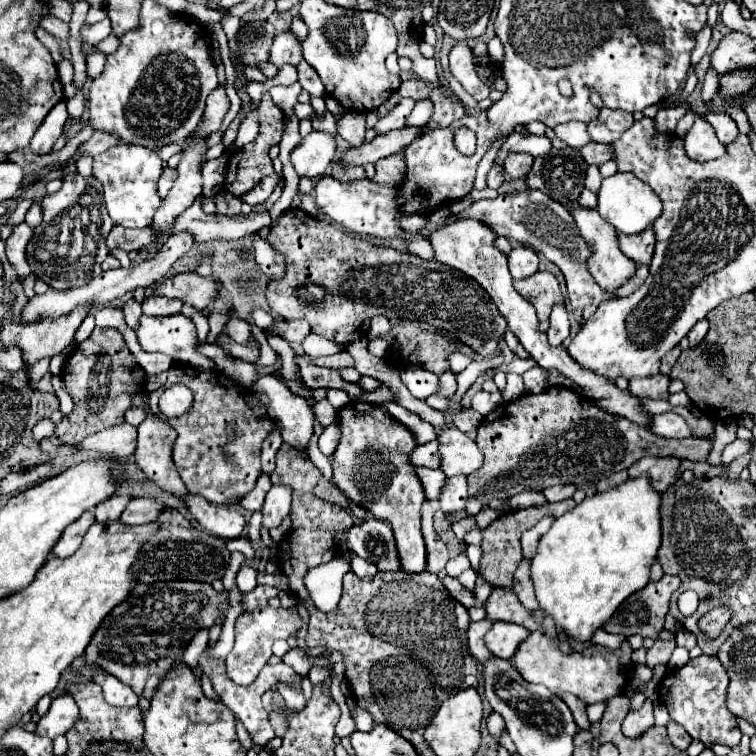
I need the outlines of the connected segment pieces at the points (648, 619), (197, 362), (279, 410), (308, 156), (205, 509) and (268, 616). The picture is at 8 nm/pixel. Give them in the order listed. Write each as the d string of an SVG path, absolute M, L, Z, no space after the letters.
M662 576L658 582L650 582L646 588L638 590L636 594L632 594L630 598L626 598L626 602L614 612L614 616L604 622L604 630L610 634L622 634L622 636L634 636L640 634L644 638L656 638L658 632L664 628L664 618L668 614L668 602L674 590L678 590L680 586L680 578L678 576Z
M142 314L136 328L138 344L144 352L162 352L170 358L180 358L197 371L217 370L216 364L196 352L194 322L182 314L176 316L146 316Z
M266 375L252 386L254 396L266 404L268 414L276 418L282 440L298 452L308 452L308 442L314 436L314 414L308 402L292 394L280 380Z
M312 130L306 138L302 138L302 142L294 148L290 156L298 176L316 178L326 172L336 156L336 136Z
M188 494L184 504L188 512L198 520L198 524L210 534L224 540L242 536L246 520L240 510L230 506L214 506L214 504L208 504L204 498L192 496L192 494Z
M264 606L264 610L254 610L252 614L242 614L236 620L234 650L226 658L228 676L236 684L248 686L252 680L256 680L256 676L260 674L260 670L266 666L268 658L272 656L272 644L274 644L274 640L278 640L278 638L286 640L286 638L294 636L300 628L302 628L302 618L298 614L294 614L292 610L284 610L284 608Z

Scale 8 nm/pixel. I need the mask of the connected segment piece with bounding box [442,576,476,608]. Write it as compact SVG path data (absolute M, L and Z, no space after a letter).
M446 576L444 580L442 580L442 584L450 590L450 594L462 604L462 606L466 606L466 608L472 608L474 604L476 604L476 600L474 600L474 596L456 580L456 578L450 578L450 576Z

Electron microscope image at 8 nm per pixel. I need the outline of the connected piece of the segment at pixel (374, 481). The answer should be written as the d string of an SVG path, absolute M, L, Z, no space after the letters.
M350 402L340 410L340 426L342 426L342 438L332 458L332 470L334 470L334 484L344 492L346 498L350 498L354 504L370 510L376 518L386 520L394 532L396 548L400 554L400 566L406 572L418 574L426 568L426 544L420 532L420 508L426 500L424 488L414 474L414 466L408 462L408 454L416 448L412 432L396 422L382 406L370 404L370 402Z

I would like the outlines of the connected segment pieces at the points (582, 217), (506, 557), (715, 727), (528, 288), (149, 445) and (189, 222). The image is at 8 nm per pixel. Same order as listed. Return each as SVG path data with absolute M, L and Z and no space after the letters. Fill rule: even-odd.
M568 202L566 208L572 212L580 236L584 236L584 240L592 246L592 254L588 258L588 272L592 274L592 278L598 282L600 288L604 288L606 292L614 292L634 276L634 262L620 252L616 230L608 226L608 222L604 222L604 218L600 218L600 214L594 208L582 208L578 202Z
M536 506L536 508L526 508L526 510L516 510L510 514L504 514L496 518L488 528L482 530L484 540L482 540L482 564L480 564L480 576L490 582L492 586L500 588L512 588L512 572L516 572L520 560L522 560L522 550L520 550L520 536L526 528L532 528L538 520L544 516L562 516L564 510L570 510L572 506ZM510 572L510 574L508 574Z
M700 656L688 660L686 666L672 670L660 684L660 698L666 704L674 722L684 726L684 730L704 742L706 748L714 744L738 746L740 744L740 728L736 716L726 708L726 690L728 690L728 674L716 656Z
M536 272L526 280L514 280L514 288L520 292L520 296L532 302L540 322L548 320L554 304L564 302L558 280L550 272Z
M150 410L146 412L146 420L138 426L138 448L134 452L134 462L162 490L184 500L188 490L172 462L172 442L176 432L160 418L150 414Z
M200 198L184 210L180 216L176 216L176 222L168 236L176 232L188 232L196 242L206 242L214 238L224 240L238 240L244 236L250 236L258 232L262 226L270 226L270 212L250 212L248 216L222 216L222 214L204 214L200 208Z

